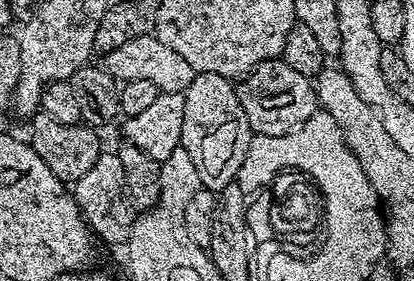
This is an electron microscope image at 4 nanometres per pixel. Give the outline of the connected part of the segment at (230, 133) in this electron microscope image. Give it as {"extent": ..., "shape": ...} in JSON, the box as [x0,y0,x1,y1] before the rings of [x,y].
{"extent":[181,73,250,191],"shape":[[[215,73],[195,75],[190,86],[184,90],[184,131],[181,148],[188,151],[188,159],[200,175],[200,186],[221,191],[235,184],[240,167],[250,150],[250,124],[240,107],[237,88],[231,78]]]}

